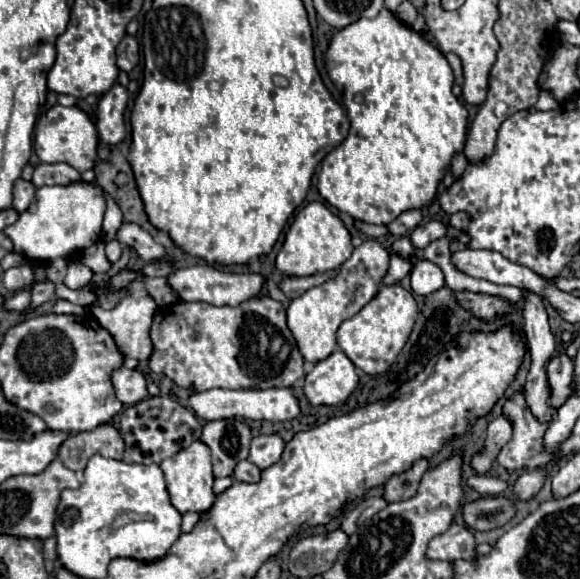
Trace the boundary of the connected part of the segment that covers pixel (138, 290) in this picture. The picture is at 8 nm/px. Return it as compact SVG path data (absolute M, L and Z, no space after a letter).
M137 279L137 283L129 283L125 299L117 307L113 307L111 311L101 311L101 307L93 307L95 319L113 335L119 351L125 357L133 357L139 361L149 359L151 349L153 349L151 339L149 339L149 329L151 329L155 311L157 311L157 303L151 299L149 291L145 291L145 287L141 287L141 279Z

